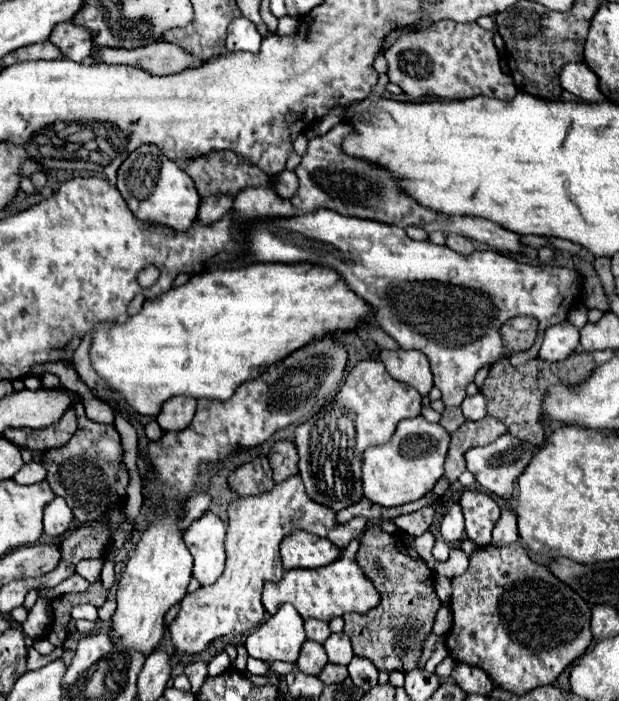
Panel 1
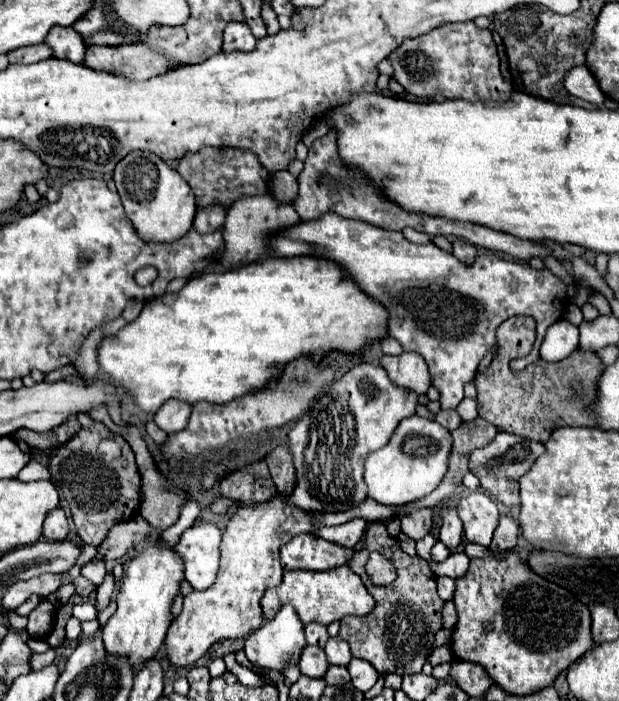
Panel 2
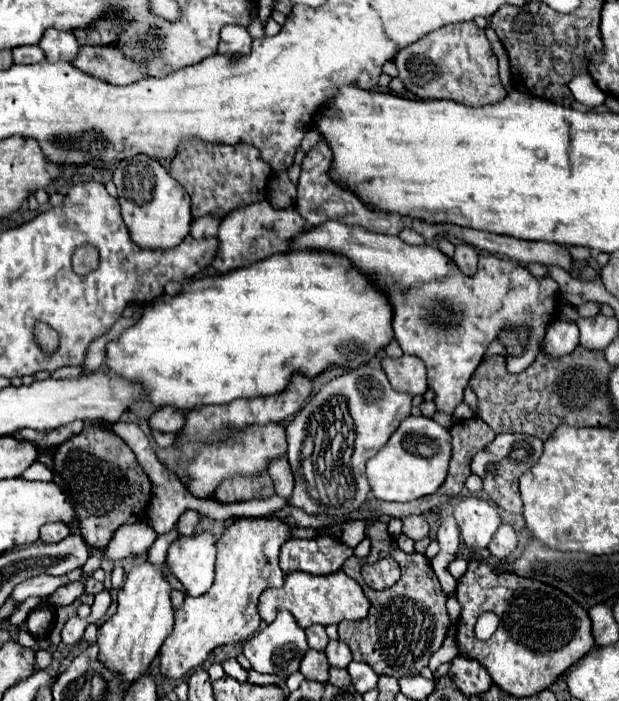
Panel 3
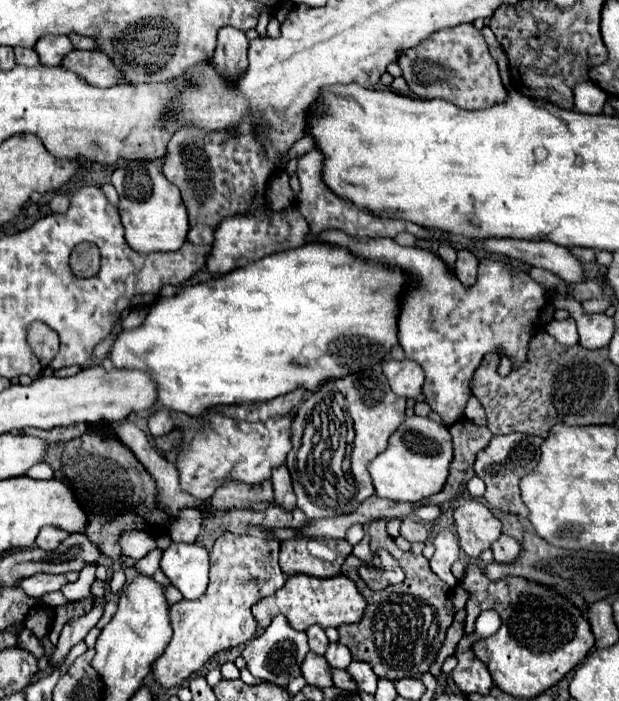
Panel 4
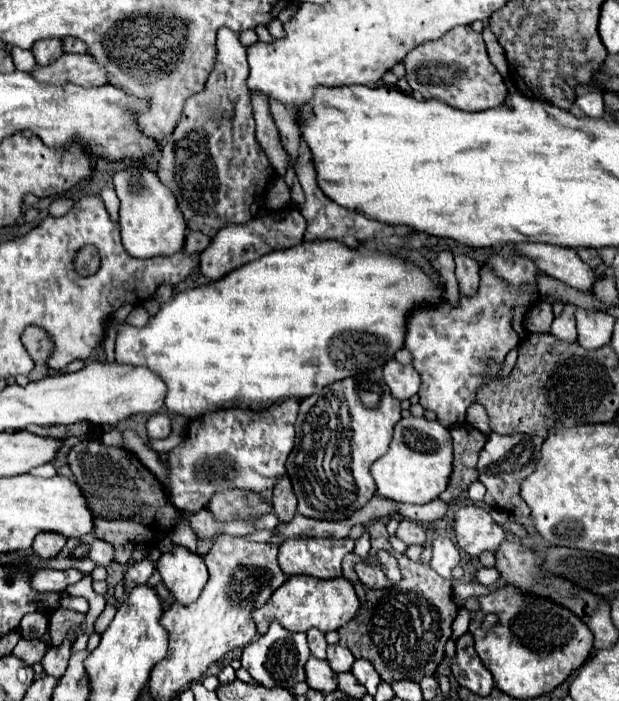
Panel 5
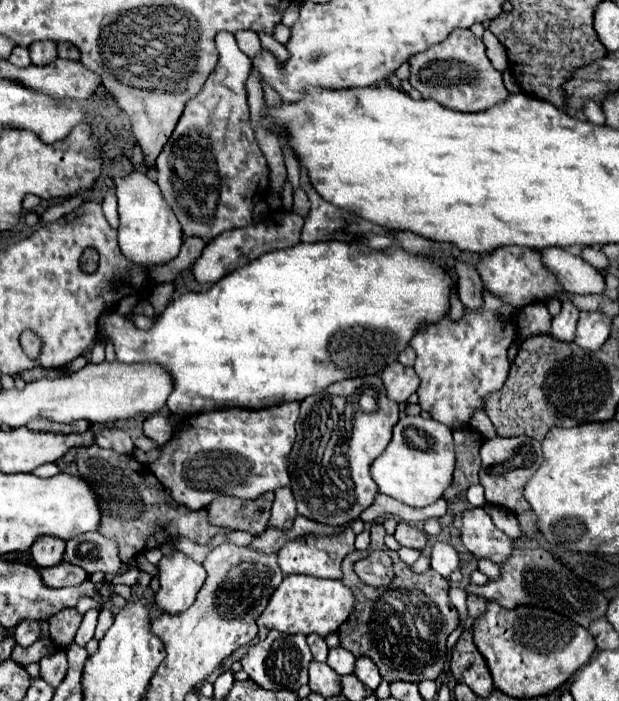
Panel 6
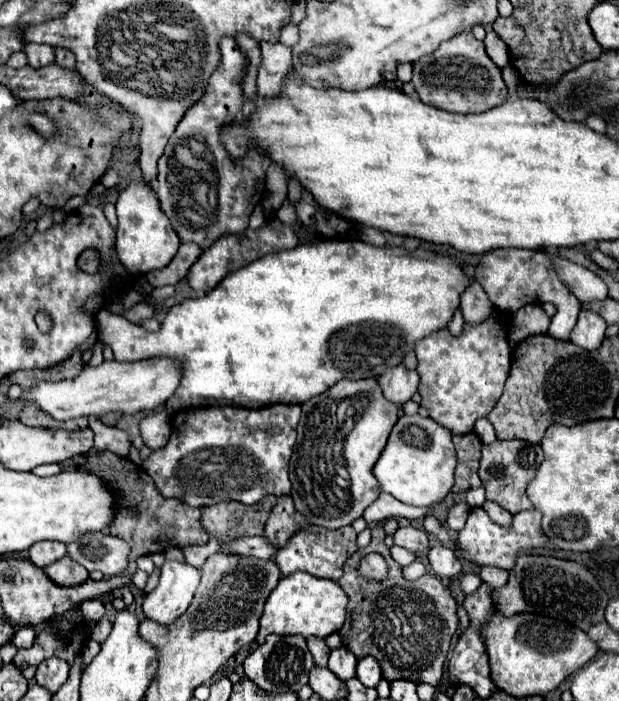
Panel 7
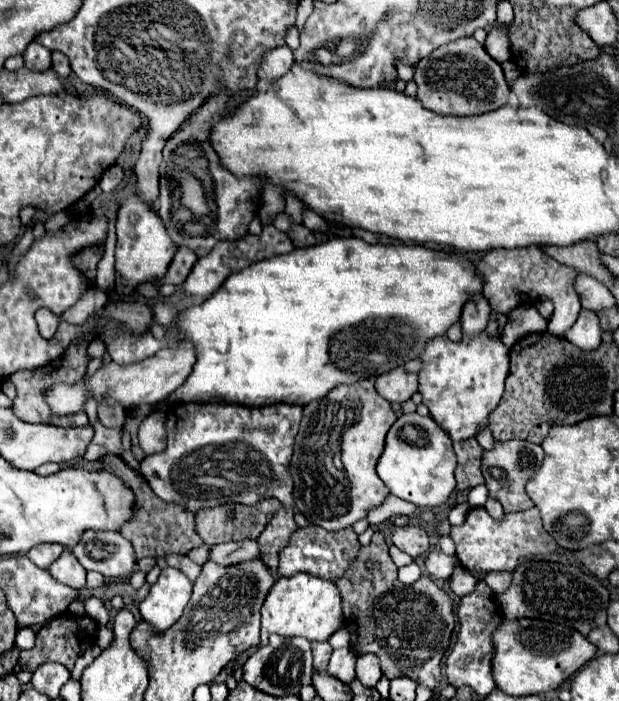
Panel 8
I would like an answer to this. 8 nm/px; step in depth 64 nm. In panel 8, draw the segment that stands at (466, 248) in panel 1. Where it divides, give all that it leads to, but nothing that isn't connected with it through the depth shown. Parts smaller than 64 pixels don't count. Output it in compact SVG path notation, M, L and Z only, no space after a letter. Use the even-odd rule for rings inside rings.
M484 296L472 298L464 310L462 310L462 334L466 336L476 336L486 328L486 322L490 318L490 304Z

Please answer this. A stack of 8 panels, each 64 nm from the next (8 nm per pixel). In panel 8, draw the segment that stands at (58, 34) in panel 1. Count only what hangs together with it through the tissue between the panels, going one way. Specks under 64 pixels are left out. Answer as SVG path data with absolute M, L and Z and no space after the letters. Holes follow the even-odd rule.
M32 42L24 52L24 68L32 72L46 72L50 68L50 52L42 44Z

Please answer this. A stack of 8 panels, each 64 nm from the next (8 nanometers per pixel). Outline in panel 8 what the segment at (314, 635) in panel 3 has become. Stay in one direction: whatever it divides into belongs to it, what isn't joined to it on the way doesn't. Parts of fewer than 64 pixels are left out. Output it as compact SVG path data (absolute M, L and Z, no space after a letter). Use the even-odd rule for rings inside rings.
M312 642L312 654L314 654L314 670L326 672L328 660L332 654L332 648L328 642Z

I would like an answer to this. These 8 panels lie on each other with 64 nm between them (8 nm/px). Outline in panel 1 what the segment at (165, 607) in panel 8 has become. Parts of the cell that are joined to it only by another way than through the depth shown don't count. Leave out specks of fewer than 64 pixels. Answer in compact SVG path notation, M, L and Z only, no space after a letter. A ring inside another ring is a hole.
M204 514L202 518L194 520L184 532L184 544L194 560L192 578L196 578L200 586L212 584L224 570L224 536L226 536L226 524L216 514Z

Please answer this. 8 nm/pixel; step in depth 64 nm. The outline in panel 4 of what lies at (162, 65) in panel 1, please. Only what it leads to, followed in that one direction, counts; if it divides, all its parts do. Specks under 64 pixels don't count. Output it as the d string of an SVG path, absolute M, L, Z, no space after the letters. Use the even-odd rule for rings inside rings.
M72 50L70 54L64 56L60 62L66 70L78 74L86 84L98 86L98 88L108 88L112 84L120 84L120 72L116 72L116 66L108 56L96 50Z

